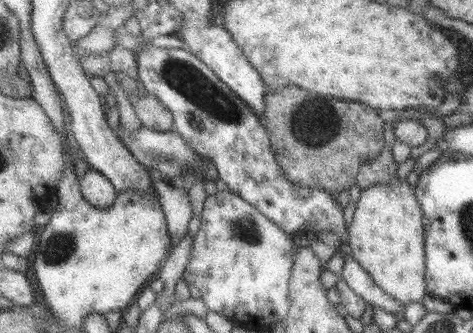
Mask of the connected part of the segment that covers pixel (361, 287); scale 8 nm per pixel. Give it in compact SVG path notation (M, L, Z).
M352 256L345 258L340 276L352 288L354 293L363 297L370 305L381 307L392 314L403 311L406 307L399 301L395 301L393 297L390 297L381 287L376 285L370 274Z

